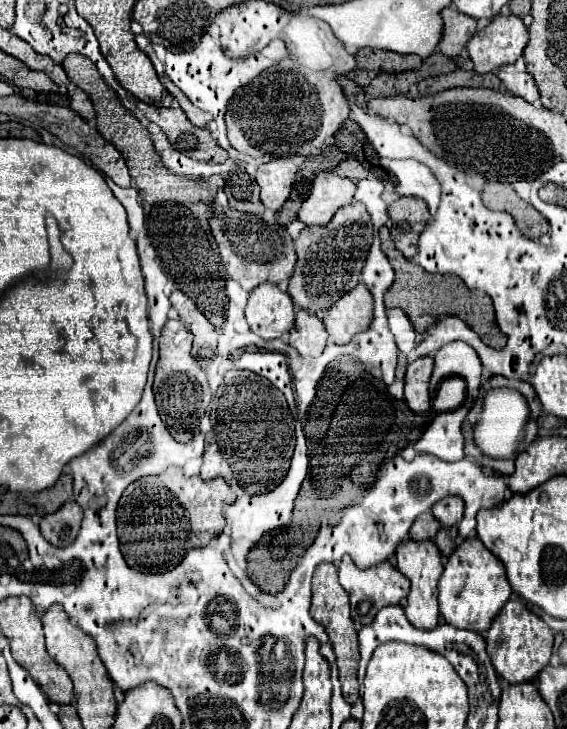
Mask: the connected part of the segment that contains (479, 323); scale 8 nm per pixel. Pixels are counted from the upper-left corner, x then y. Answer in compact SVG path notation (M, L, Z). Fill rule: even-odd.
M384 226L380 228L380 242L382 242L382 252L386 254L386 258L390 260L396 278L394 284L388 288L386 292L386 306L388 308L402 308L408 318L412 320L416 332L426 332L430 324L434 324L440 316L444 314L452 314L452 316L460 316L482 340L484 344L492 346L492 348L502 348L506 344L506 336L500 332L496 318L494 318L494 308L492 308L492 300L488 294L480 292L480 290L470 290L466 288L466 284L462 282L462 288L456 284L454 276L442 276L442 274L430 274L424 268L420 268L418 264L406 260L396 248L394 242L390 240L390 230Z

